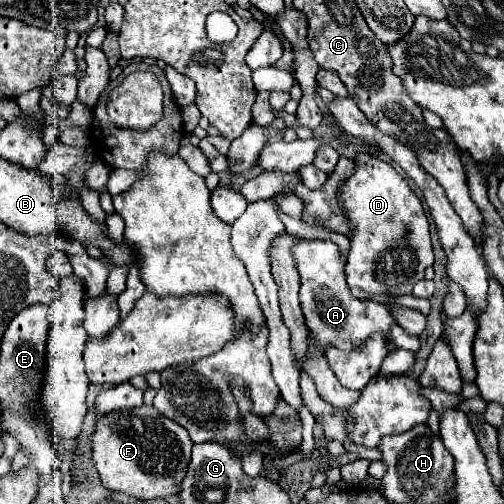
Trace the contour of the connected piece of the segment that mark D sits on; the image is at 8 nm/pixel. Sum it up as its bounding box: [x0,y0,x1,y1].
[339,152,433,296]

